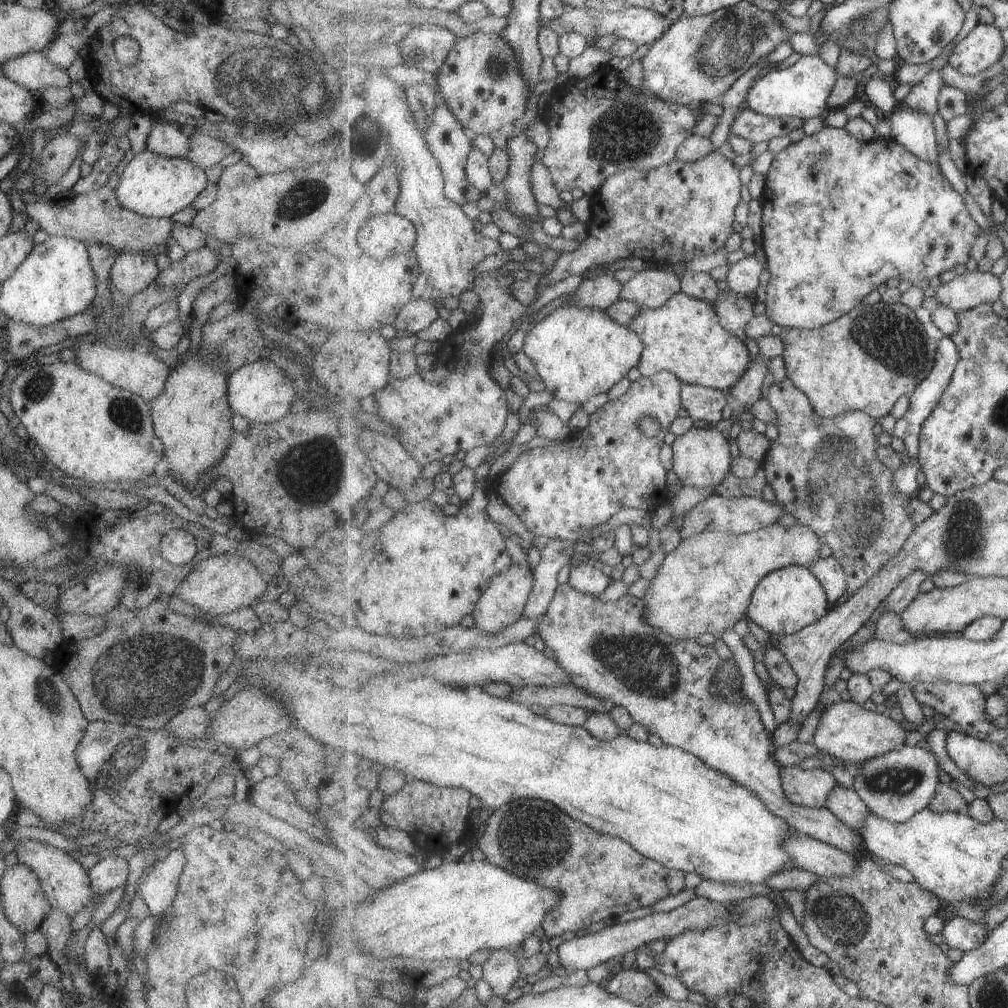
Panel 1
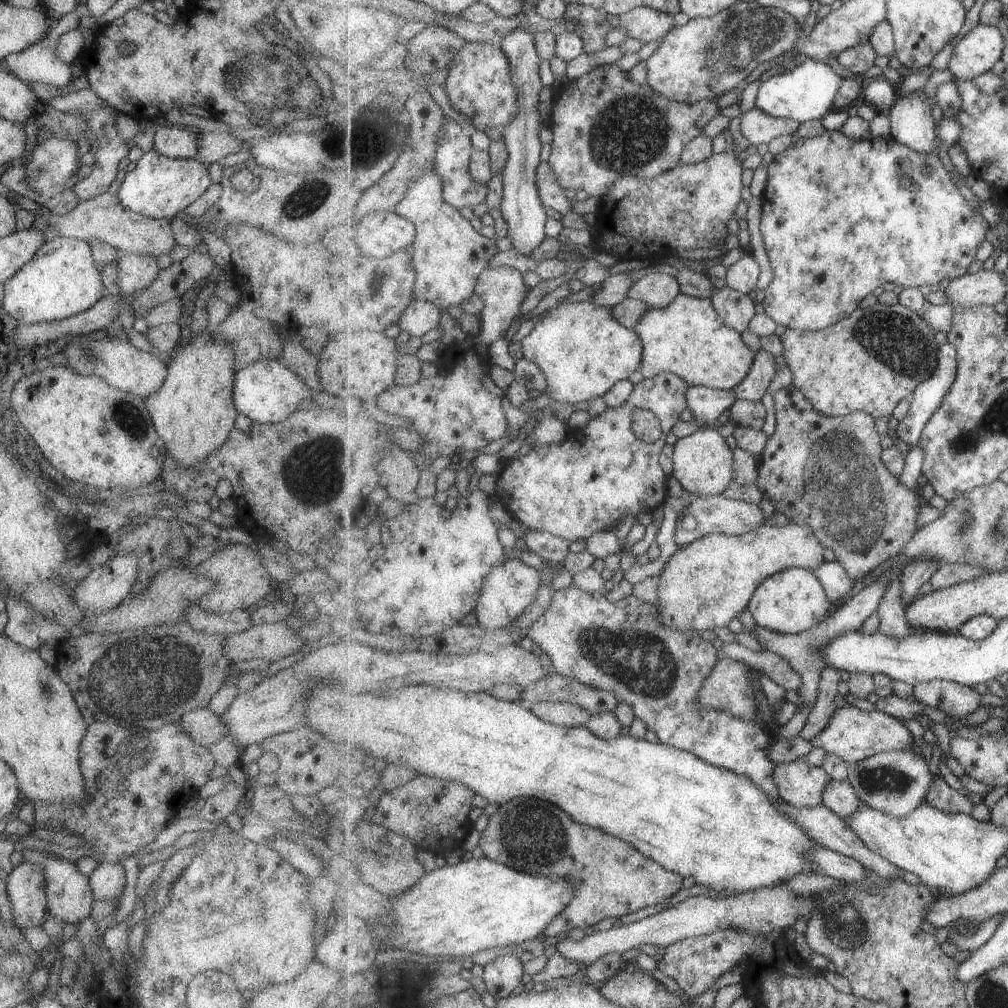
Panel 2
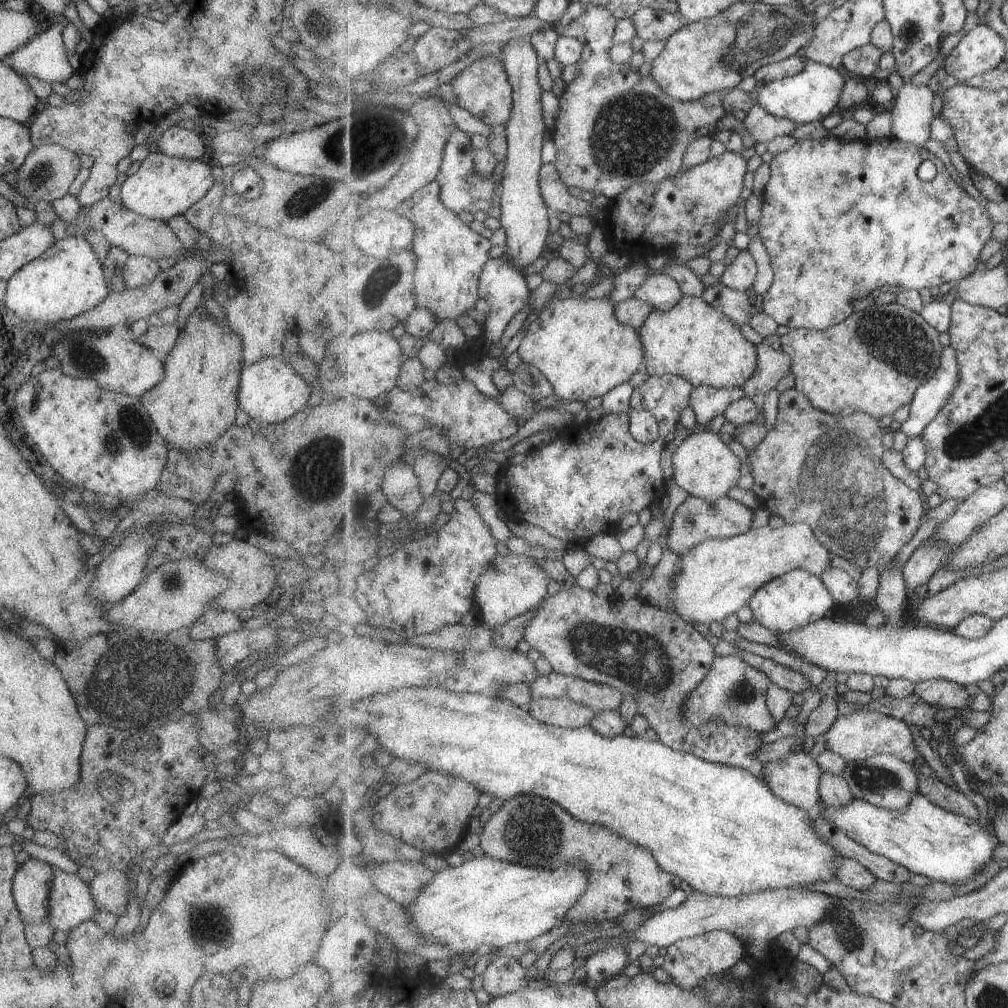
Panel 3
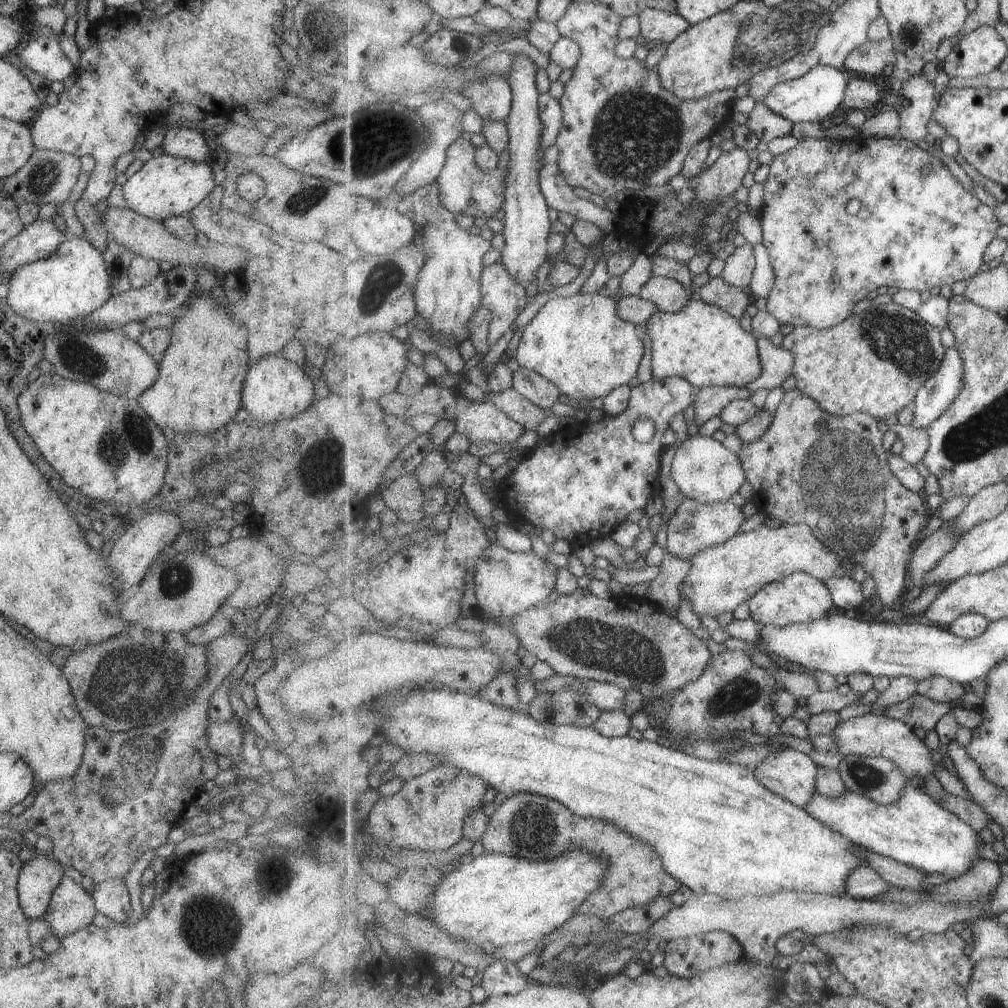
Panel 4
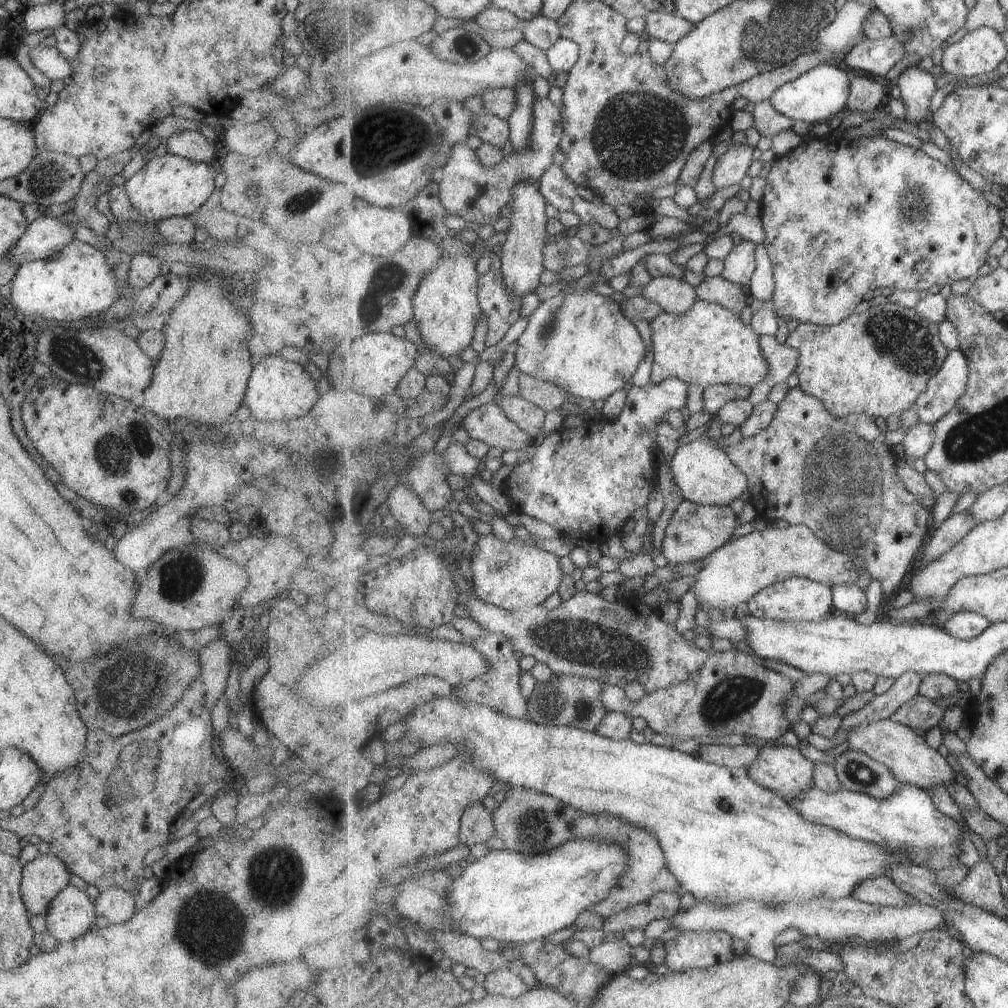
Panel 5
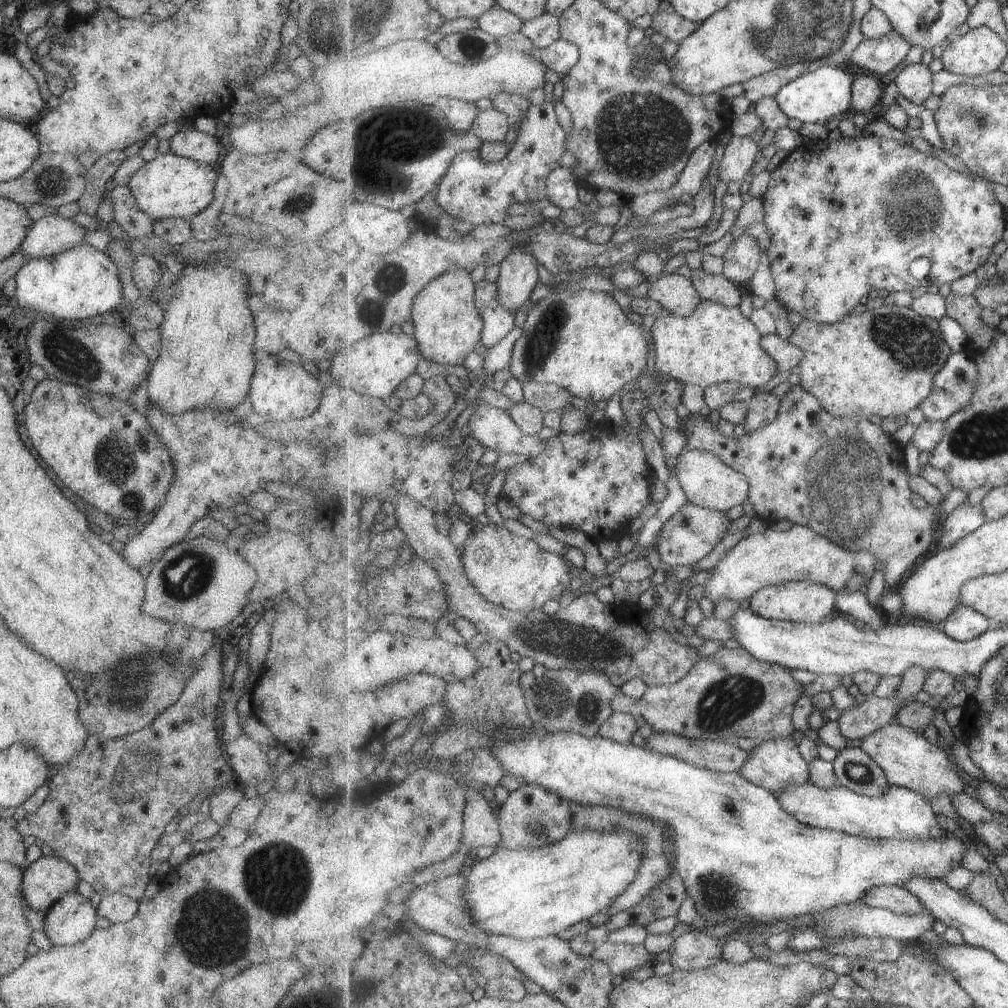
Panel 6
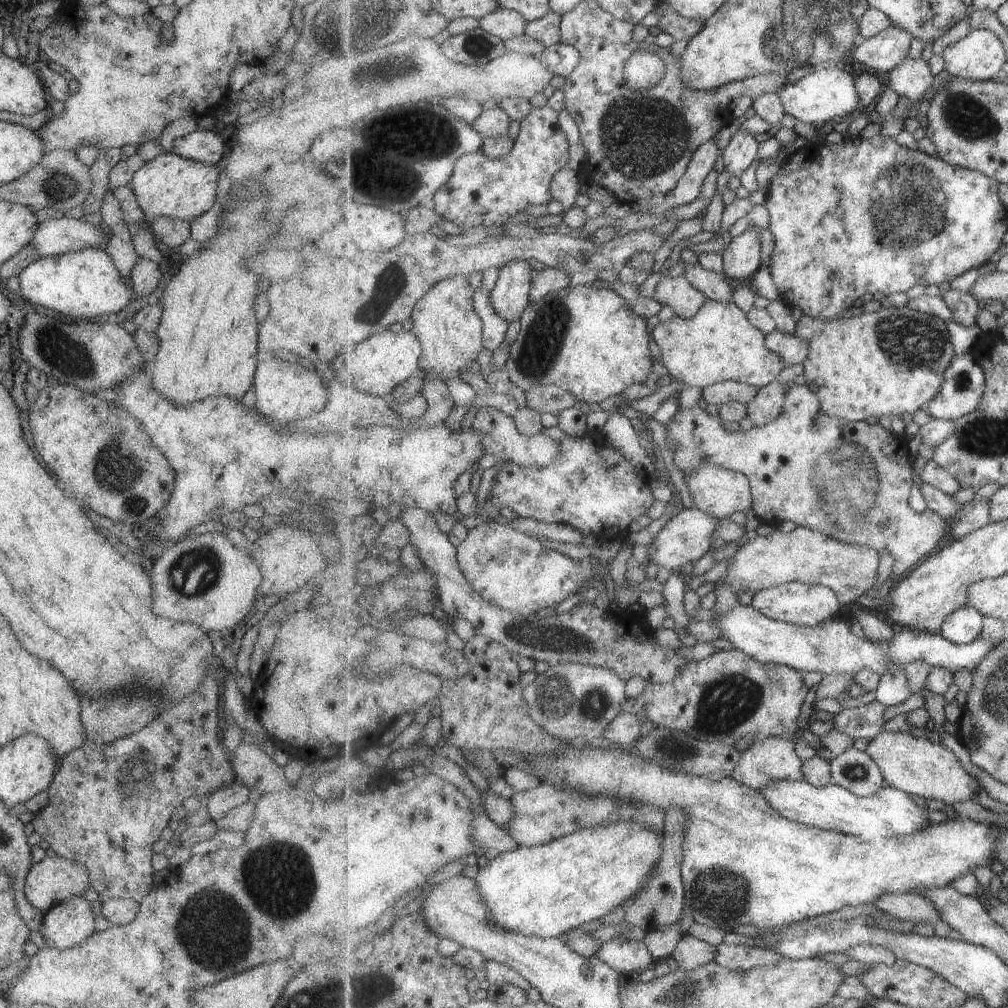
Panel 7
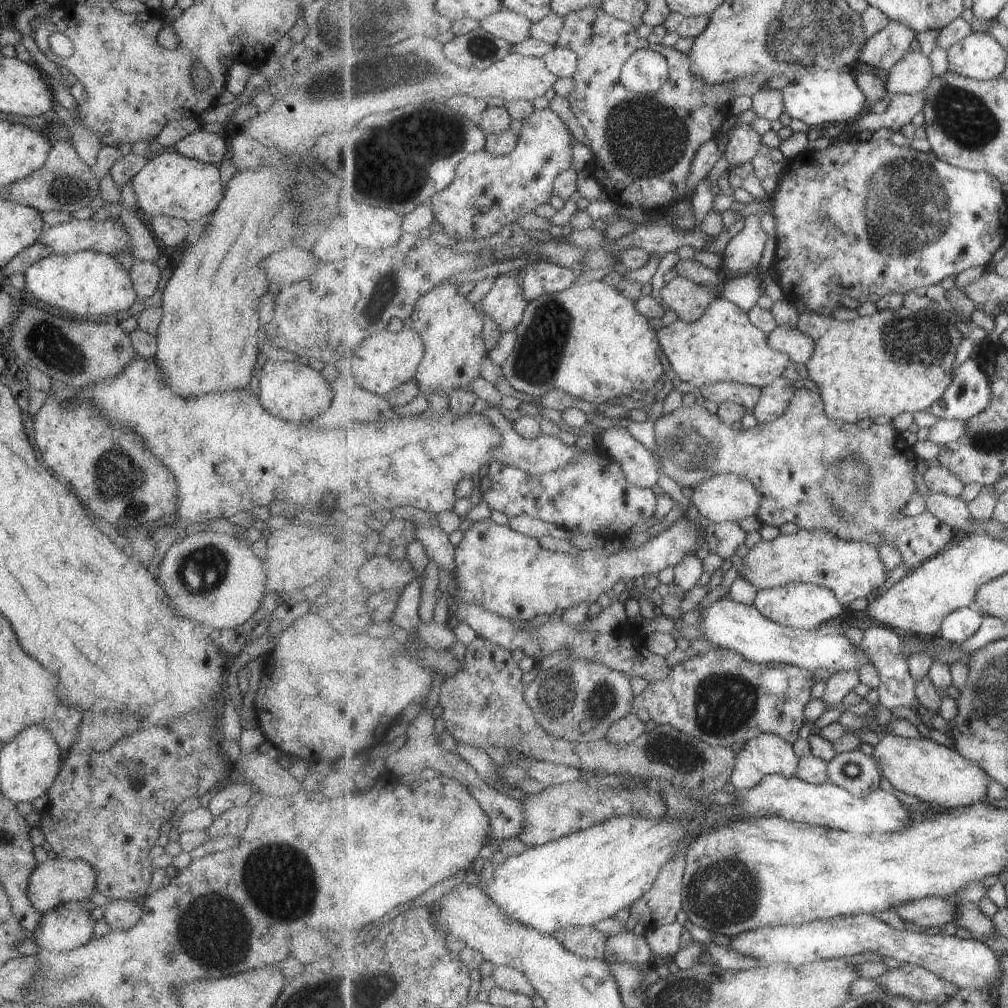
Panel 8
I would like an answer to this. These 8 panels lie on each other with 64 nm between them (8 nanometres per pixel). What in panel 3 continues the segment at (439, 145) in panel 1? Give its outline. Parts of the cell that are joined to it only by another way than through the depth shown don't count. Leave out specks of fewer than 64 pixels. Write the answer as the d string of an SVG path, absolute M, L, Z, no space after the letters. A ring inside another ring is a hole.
M457 129L447 142L437 180L442 186L442 201L449 209L459 212L470 212L474 214L482 210L489 212L491 206L496 202L497 196L501 201L502 192L501 182L497 183L492 177L482 177L474 166L474 146L472 134Z

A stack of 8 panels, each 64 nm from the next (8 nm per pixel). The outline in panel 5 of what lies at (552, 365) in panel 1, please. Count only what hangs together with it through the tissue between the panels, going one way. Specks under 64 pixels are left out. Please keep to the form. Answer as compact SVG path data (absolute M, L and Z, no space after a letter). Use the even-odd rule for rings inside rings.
M575 290L573 293L559 293L545 299L530 314L527 326L517 340L514 367L521 374L533 375L542 381L551 381L563 388L574 400L591 403L606 401L614 392L631 382L637 366L647 356L647 346L641 332L622 310L622 305L613 298L599 295L593 291Z

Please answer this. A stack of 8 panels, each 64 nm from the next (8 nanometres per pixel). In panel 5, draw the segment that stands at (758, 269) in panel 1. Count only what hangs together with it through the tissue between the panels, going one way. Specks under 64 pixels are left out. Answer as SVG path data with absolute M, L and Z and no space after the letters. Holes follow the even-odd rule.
M749 239L739 241L727 255L722 275L739 286L750 284L758 265L756 251L758 246Z

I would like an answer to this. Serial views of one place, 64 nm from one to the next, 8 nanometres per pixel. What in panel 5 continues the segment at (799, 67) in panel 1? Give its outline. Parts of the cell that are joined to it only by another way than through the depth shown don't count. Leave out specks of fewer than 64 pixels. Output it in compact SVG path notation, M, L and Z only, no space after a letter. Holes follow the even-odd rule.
M820 64L794 81L780 86L770 99L779 112L793 120L802 120L811 125L828 123L837 112L847 112L852 79L843 65L837 67Z

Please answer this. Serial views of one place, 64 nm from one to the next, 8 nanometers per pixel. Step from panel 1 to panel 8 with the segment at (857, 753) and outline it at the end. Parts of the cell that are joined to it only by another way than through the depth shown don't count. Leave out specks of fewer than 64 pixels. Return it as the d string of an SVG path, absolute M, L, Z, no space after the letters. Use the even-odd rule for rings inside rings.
M884 735L871 754L878 763L882 775L897 790L952 809L988 802L987 790L992 778L973 760L961 755L956 749L926 738L903 738Z

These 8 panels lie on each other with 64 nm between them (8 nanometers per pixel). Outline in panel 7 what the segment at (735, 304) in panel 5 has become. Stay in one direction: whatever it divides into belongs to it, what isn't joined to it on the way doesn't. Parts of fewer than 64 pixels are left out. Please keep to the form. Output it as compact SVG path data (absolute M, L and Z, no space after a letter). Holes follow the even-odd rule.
M684 263L685 278L688 278L711 301L733 301L734 287L727 282L725 273L707 270L701 263Z

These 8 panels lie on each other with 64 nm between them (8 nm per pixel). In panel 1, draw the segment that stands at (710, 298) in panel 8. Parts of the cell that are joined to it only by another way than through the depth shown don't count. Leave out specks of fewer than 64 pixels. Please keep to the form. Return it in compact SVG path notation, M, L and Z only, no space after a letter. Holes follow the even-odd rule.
M647 266L645 270L637 272L633 278L624 284L620 298L638 302L643 309L656 309L669 302L681 288L682 284L677 274L663 270L661 266Z

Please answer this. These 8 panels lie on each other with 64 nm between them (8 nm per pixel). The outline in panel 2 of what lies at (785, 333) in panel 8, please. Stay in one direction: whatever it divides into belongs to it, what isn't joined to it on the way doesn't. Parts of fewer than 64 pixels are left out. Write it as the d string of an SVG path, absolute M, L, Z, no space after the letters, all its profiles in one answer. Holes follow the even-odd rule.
M759 348L751 372L747 375L747 378L735 388L739 399L756 403L767 394L769 384L771 384L773 378L779 374L779 370L777 370L777 360L775 360L775 358L776 356L771 354L768 350Z

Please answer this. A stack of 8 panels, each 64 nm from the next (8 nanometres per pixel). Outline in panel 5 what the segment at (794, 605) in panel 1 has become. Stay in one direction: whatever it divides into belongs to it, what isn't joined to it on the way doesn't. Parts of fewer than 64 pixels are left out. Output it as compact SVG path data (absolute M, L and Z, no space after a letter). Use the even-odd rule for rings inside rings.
M795 577L783 582L769 585L758 592L747 603L749 614L760 619L773 619L783 622L820 621L829 616L834 606L834 590L825 583L820 583L807 577Z

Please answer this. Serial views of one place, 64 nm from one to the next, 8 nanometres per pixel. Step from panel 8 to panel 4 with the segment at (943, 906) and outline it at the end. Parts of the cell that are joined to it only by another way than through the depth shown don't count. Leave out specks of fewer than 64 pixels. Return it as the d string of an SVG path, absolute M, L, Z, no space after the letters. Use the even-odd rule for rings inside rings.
M857 867L846 882L847 894L861 900L875 901L891 890L891 885L873 868Z

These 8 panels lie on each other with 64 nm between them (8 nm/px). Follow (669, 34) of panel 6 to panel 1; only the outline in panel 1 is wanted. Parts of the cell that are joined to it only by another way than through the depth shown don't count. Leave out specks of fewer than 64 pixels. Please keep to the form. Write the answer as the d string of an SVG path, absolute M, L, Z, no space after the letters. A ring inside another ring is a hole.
M566 5L565 12L558 19L541 20L542 27L548 26L560 36L565 33L579 33L589 38L589 40L595 40L603 35L613 35L617 38L631 40L639 46L653 45L672 24L673 22L663 17L662 14L645 7L631 7L624 11L611 13L609 11L601 12L597 9L582 9Z

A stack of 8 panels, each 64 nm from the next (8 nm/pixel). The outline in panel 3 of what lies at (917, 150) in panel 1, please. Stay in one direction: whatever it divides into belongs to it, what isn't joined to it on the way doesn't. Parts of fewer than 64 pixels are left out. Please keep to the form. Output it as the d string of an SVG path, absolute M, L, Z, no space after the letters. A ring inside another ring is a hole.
M904 83L896 92L893 136L906 143L925 146L931 138L931 122L935 120L935 94L928 85Z

